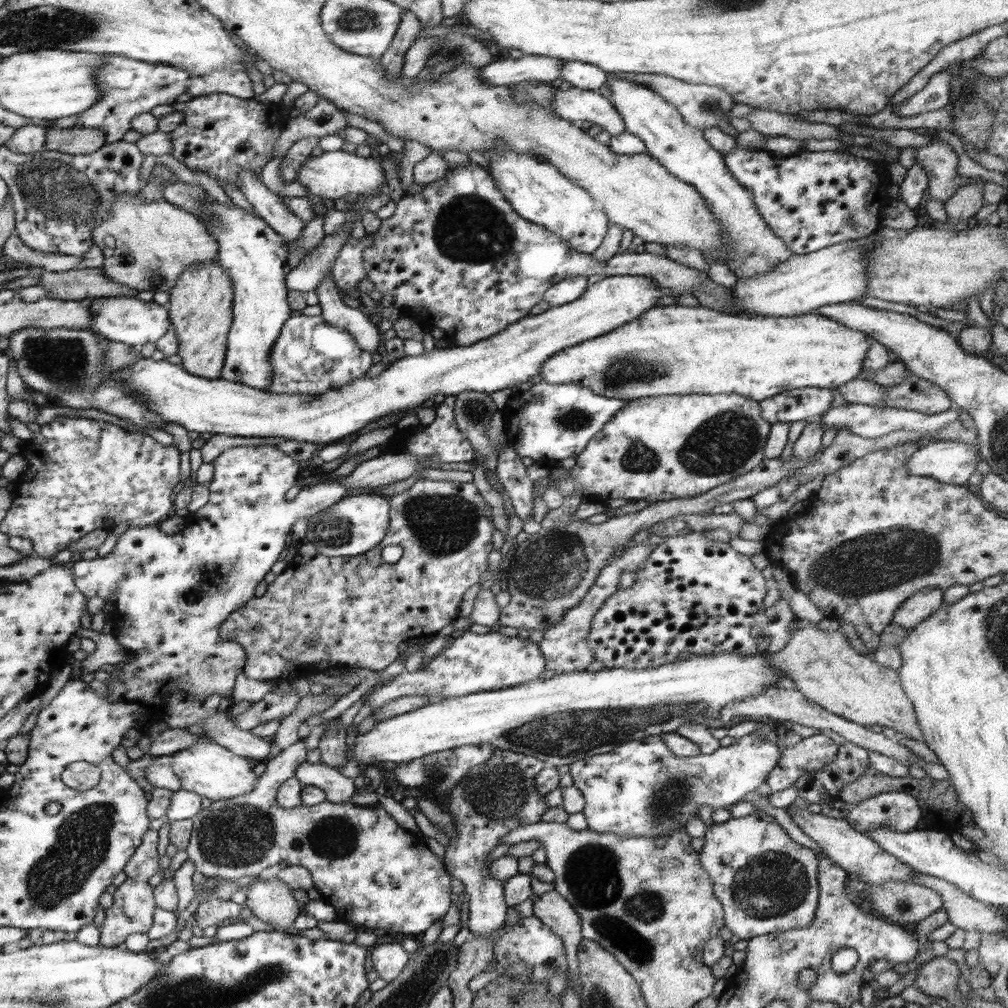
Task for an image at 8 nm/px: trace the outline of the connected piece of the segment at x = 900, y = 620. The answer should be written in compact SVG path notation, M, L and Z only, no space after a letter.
M938 588L922 589L905 600L894 611L890 621L902 628L914 628L942 606L944 591Z

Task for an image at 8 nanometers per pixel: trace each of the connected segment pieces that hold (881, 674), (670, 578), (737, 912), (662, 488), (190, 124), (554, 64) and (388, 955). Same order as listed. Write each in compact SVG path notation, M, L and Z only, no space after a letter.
M808 620L803 621L804 627L800 631L790 631L791 639L786 647L774 653L765 652L769 663L775 669L780 669L786 677L794 680L796 688L806 698L816 702L828 712L862 726L870 727L879 724L881 727L888 726L896 732L903 732L912 740L925 740L911 700L902 688L898 670L886 668L878 664L872 657L856 651L839 629L828 633L828 631L822 631L821 628L818 628L817 624Z
M696 530L682 536L663 537L663 539L661 543L653 547L652 554L650 554L648 560L645 560L641 568L638 568L638 571L634 573L636 574L634 585L630 588L619 588L610 598L606 599L602 608L594 615L587 641L590 643L590 648L592 648L595 654L595 660L604 662L604 668L606 669L642 670L682 660L680 656L686 654L686 652L702 656L721 652L731 652L748 656L756 654L759 641L756 637L750 635L750 629L756 622L758 610L763 607L762 601L766 599L768 584L766 584L766 578L764 578L762 572L754 567L754 564L750 561L750 556L738 553L730 547L728 542L709 539L704 535L702 530Z
M762 811L744 818L732 818L706 828L704 847L700 850L702 868L712 877L714 894L724 910L724 926L740 939L786 930L802 930L812 925L818 908L818 857L810 848L791 840L777 821Z
M687 394L687 395L660 395L648 398L639 398L638 400L626 401L620 410L607 422L606 426L588 442L584 451L582 451L576 459L576 464L569 470L569 477L557 478L549 474L550 485L559 489L562 496L570 496L578 494L583 499L592 500L600 503L602 506L609 507L609 500L612 498L625 498L627 500L646 500L648 503L657 503L665 500L681 499L686 497L695 497L715 486L724 484L732 478L736 478L741 474L746 474L750 470L756 468L764 459L764 446L768 439L771 422L767 421L761 413L758 401L751 398L743 397L741 394Z
M210 94L192 98L189 102L174 102L171 105L183 116L182 124L168 133L172 145L171 155L190 170L203 170L218 183L228 182L236 185L237 176L243 168L255 172L259 177L264 165L273 159L273 150L282 132L282 118L280 112L274 112L275 108L270 110L268 104L258 102L254 98L242 99L230 94Z
M524 54L521 58L506 57L505 59L492 61L479 70L481 81L489 85L496 86L514 86L526 80L535 80L536 82L550 83L561 77L563 60L549 56Z
M384 938L373 945L371 958L379 977L387 982L392 982L404 970L409 959L398 938Z

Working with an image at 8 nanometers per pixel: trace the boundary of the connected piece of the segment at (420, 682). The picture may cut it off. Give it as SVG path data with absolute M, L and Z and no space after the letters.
M467 631L456 639L450 639L447 646L431 661L426 662L420 670L416 672L408 672L405 670L396 679L389 681L382 685L382 687L375 689L368 696L365 696L360 704L363 702L365 705L365 702L368 701L374 712L374 710L380 708L383 704L402 696L427 696L429 702L434 704L446 698L456 698L489 690L507 689L511 686L521 685L525 682L539 679L540 674L547 669L545 664L546 661L542 651L539 649L538 643L534 643L529 639L524 640L517 636L507 636L499 631L492 631L485 634Z

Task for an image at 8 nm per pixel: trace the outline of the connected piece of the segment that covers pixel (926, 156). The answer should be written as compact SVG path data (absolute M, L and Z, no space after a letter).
M942 139L931 141L927 146L916 147L915 162L917 162L925 171L928 177L929 198L940 200L943 204L954 196L956 190L961 186L966 186L973 180L972 177L966 177L958 174L958 155L956 151Z

